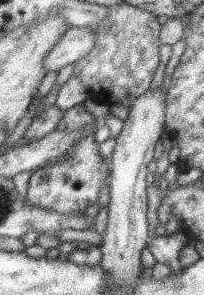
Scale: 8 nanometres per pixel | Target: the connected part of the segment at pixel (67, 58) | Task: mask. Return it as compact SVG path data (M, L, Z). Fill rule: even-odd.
M88 27L70 28L44 60L44 69L47 72L62 73L65 66L76 64L84 56L90 55L90 52L95 48L95 39L96 36Z

